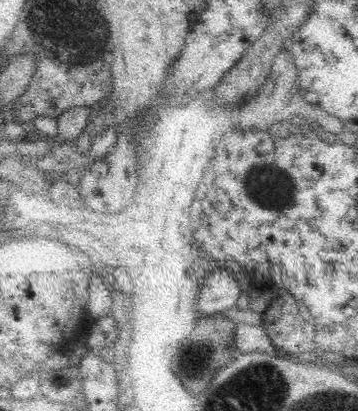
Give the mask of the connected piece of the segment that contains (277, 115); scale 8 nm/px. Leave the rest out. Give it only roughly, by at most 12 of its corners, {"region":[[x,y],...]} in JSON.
{"region":[[285,44],[255,100],[233,116],[241,131],[268,131],[322,111],[303,100]]}

